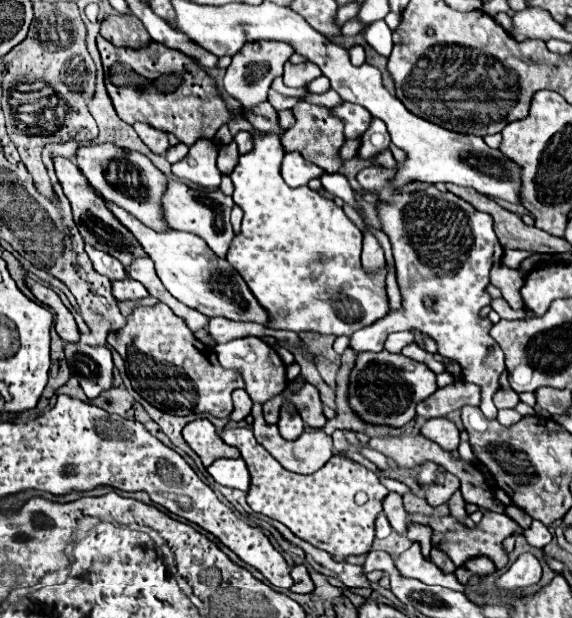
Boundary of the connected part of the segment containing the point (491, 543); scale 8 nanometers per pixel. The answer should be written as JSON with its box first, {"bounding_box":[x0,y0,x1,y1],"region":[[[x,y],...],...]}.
{"bounding_box":[410,510,520,568],"region":[[[484,510],[484,518],[480,524],[476,524],[474,528],[466,528],[462,526],[458,520],[454,520],[452,516],[446,516],[446,518],[428,518],[424,514],[414,514],[414,518],[410,518],[412,522],[420,522],[420,524],[430,524],[432,530],[434,530],[434,540],[432,544],[434,546],[440,546],[456,566],[462,566],[468,558],[474,558],[474,556],[488,556],[494,560],[496,568],[502,568],[506,566],[506,552],[502,548],[502,540],[510,534],[516,534],[516,530],[520,530],[520,524],[516,520],[512,520],[508,514],[498,514],[498,512],[492,512],[492,510]]]}

